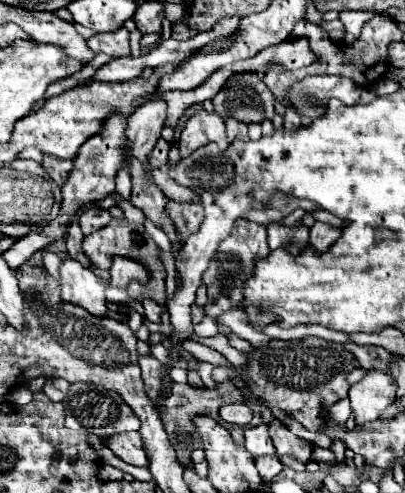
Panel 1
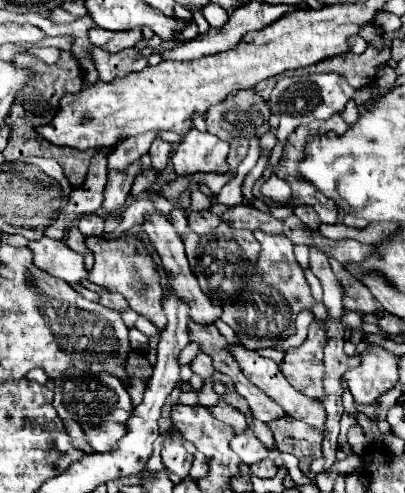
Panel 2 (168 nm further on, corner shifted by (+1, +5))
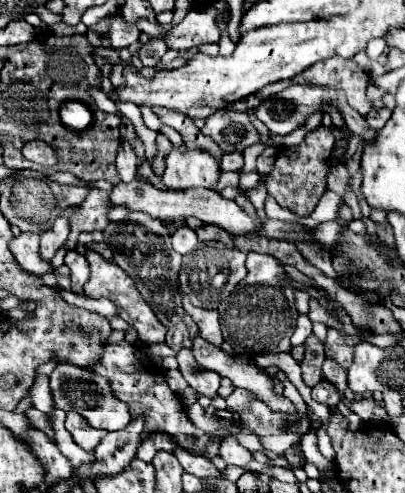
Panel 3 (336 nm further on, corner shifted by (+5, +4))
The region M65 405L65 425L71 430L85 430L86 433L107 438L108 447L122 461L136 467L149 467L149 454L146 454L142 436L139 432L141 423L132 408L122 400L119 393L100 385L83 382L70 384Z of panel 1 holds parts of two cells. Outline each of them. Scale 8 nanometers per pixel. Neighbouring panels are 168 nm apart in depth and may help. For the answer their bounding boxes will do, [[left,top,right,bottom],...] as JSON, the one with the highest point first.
[[65,382,141,438],[107,431,149,467]]

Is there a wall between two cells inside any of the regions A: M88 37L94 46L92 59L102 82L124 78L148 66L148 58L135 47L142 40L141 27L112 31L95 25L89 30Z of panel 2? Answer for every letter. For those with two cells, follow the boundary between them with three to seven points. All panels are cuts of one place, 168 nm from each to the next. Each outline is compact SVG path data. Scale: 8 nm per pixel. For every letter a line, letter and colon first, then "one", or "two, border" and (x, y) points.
A: two, border (94, 47), (100, 47), (111, 53), (134, 47)

